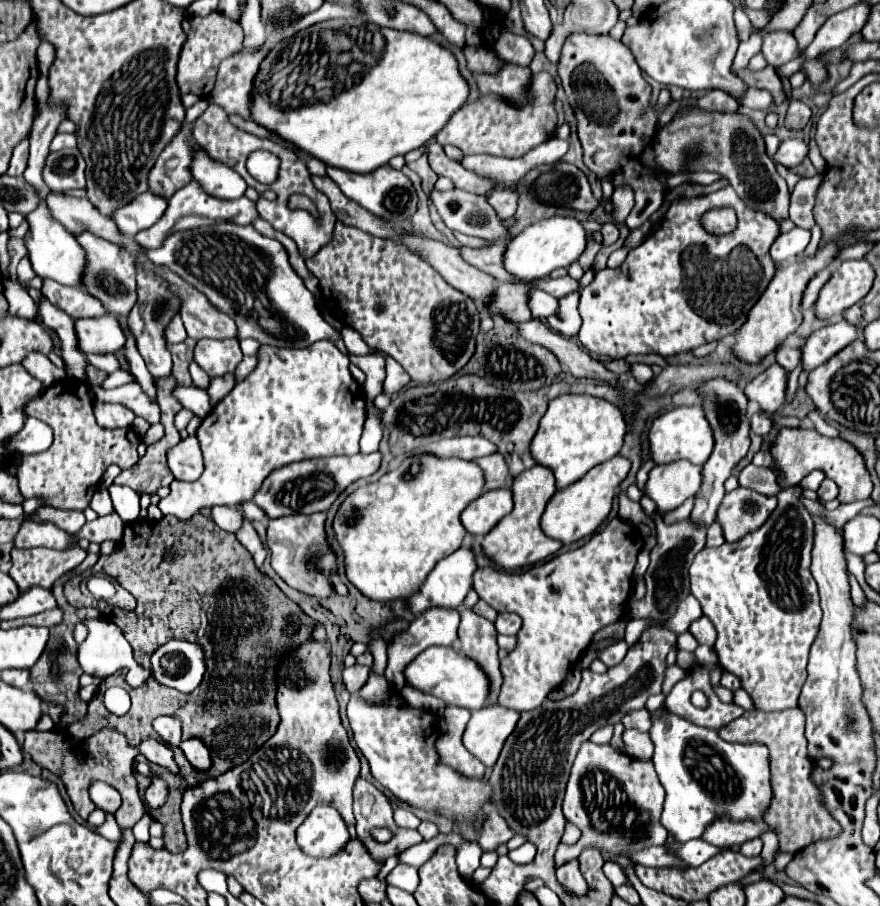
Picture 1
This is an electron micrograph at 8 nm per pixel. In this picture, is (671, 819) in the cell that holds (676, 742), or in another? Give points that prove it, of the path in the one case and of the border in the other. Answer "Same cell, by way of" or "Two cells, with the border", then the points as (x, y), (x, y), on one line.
Same cell, by way of (675, 785)

